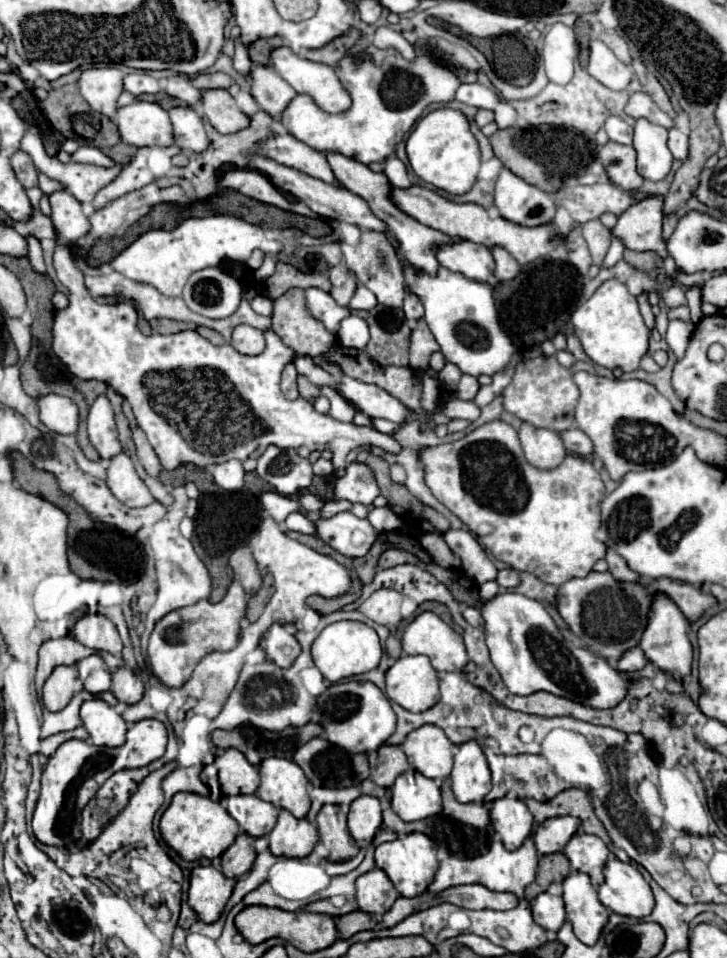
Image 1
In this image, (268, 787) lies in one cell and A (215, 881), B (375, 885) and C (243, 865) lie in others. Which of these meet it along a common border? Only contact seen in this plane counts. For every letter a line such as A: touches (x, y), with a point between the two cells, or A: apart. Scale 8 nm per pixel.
A: apart
B: apart
C: apart

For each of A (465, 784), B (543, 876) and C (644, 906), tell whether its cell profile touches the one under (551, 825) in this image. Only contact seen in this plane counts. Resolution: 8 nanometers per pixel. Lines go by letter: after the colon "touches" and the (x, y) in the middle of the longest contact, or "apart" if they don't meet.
A: apart
B: touches (550, 853)
C: apart

